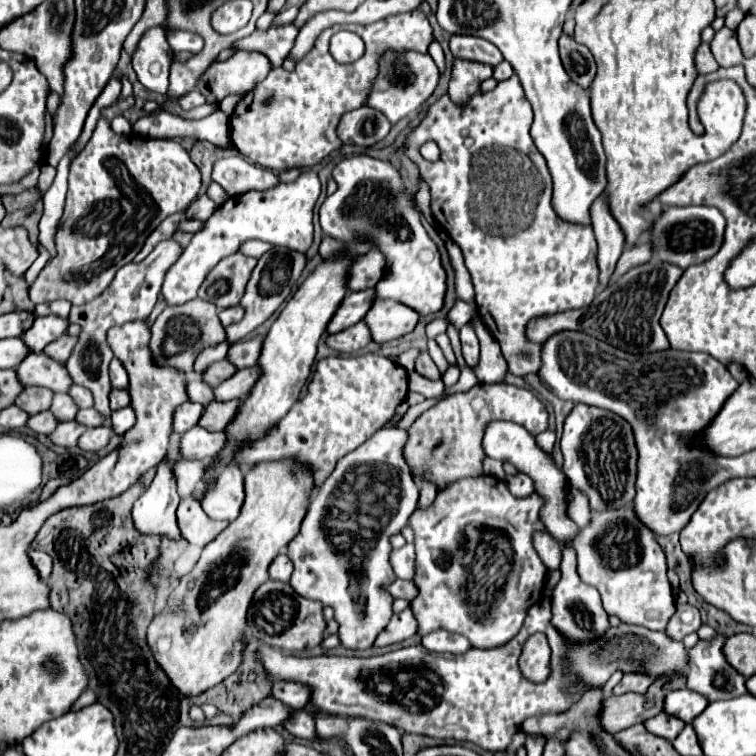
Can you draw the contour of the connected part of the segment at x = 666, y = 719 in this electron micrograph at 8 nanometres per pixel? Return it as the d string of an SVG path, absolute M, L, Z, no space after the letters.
M656 714L654 718L648 718L644 722L646 730L650 730L654 736L660 736L660 738L666 738L668 742L672 742L680 732L682 732L682 726L686 726L682 720L674 718L674 716L668 716L668 714Z

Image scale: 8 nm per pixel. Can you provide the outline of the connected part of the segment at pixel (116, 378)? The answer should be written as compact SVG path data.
M118 358L110 362L110 382L112 382L112 388L128 388L128 374Z

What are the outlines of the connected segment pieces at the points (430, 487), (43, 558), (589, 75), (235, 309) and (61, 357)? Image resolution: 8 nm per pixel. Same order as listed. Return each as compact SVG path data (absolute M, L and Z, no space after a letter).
M422 480L420 482L420 500L418 500L418 508L428 508L436 498L436 488L432 482Z
M28 550L28 556L32 560L32 566L38 570L38 576L42 580L46 580L50 576L50 570L52 570L52 558L44 552L38 552L38 550Z
M566 34L560 36L558 44L560 44L560 58L562 58L562 64L568 72L568 76L578 86L588 88L596 74L596 62L594 62L590 50Z
M232 306L232 308L226 308L226 310L220 312L222 326L228 326L228 324L232 324L232 322L238 322L242 316L244 316L242 306Z
M66 330L60 338L56 338L54 342L50 342L50 344L44 348L44 354L48 354L50 358L54 358L54 360L60 362L62 366L66 366L66 362L68 362L68 358L70 358L70 352L74 350L76 342L78 342L78 338L72 336L72 334Z

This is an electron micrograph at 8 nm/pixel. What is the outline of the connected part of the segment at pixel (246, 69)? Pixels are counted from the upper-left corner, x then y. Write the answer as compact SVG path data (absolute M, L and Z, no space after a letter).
M238 50L224 62L214 62L198 80L198 90L208 102L220 102L228 94L252 90L270 72L270 62L262 52Z

